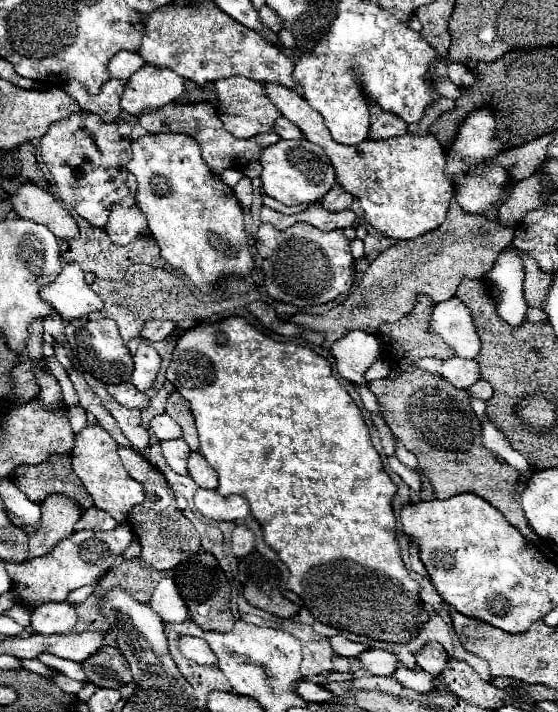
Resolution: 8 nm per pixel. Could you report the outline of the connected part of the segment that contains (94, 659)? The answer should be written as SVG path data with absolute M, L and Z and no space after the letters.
M106 645L100 651L96 651L82 663L82 667L88 675L88 681L98 687L120 689L132 681L128 661L122 655L122 651L118 651L118 647L114 645Z

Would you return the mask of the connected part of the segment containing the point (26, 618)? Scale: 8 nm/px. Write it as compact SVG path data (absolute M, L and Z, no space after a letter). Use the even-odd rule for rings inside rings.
M16 605L16 607L12 607L10 611L6 611L6 615L8 617L12 617L16 623L20 623L20 625L30 625L30 611L26 609L26 607L20 607L20 605Z

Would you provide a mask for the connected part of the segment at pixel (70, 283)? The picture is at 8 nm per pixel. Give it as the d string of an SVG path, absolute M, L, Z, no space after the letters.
M68 263L54 283L42 289L42 297L66 321L86 317L88 313L102 309L102 299L90 289L78 263Z

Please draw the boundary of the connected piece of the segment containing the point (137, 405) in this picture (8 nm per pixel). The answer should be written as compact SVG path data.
M118 383L118 385L108 385L108 393L124 407L130 409L146 409L150 405L150 399L146 393L140 393L132 383Z

